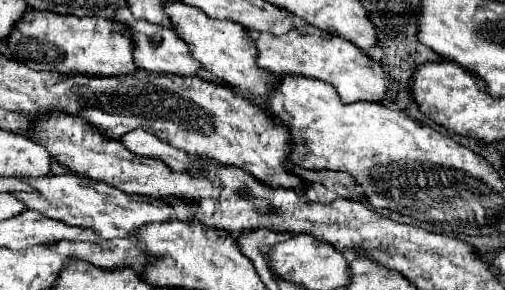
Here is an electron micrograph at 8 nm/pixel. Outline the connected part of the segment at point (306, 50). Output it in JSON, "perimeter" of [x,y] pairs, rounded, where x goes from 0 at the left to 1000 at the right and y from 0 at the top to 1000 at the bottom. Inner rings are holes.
{"perimeter":[[[580,55],[580,97],[568,117],[521,117],[489,97],[497,131],[509,152],[509,228],[533,241],[541,255],[596,255],[608,269],[628,269],[663,297],[679,352],[711,352],[711,345],[770,345],[782,331],[786,297],[778,297],[766,269],[766,248],[750,214],[739,214],[695,145],[667,131],[663,117],[648,117],[648,103],[632,103],[600,62]]]}

